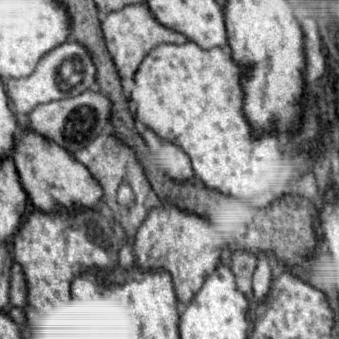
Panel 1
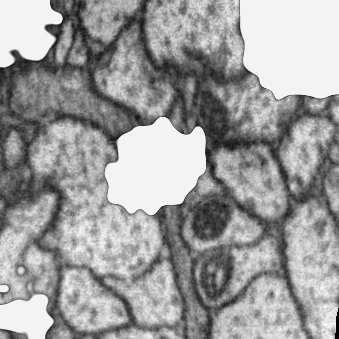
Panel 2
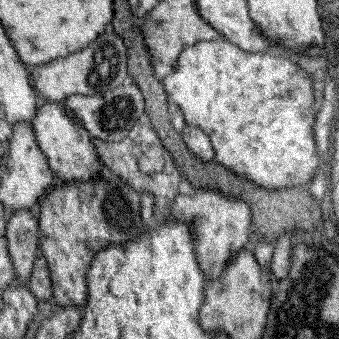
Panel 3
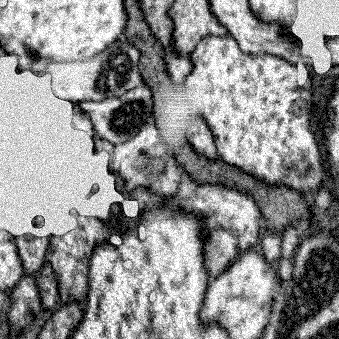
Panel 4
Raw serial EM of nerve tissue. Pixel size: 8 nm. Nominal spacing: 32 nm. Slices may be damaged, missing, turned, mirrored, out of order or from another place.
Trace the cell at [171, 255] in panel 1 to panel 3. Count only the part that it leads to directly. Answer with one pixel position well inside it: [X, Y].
[222, 224]

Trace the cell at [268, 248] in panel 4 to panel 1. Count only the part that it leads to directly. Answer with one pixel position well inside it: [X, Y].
[243, 263]

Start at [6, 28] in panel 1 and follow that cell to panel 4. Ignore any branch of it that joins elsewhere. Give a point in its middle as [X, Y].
[59, 9]

